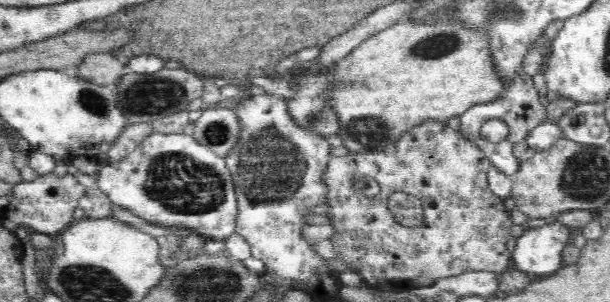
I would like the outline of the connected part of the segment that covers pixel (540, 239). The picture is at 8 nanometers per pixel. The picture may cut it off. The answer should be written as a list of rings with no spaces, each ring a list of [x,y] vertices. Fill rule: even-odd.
[[[558,221],[541,227],[528,228],[522,236],[517,238],[516,249],[511,254],[514,266],[518,271],[526,273],[526,275],[552,275],[560,271],[564,265],[561,261],[564,248],[572,243],[572,238],[576,231],[573,228],[564,226]]]

